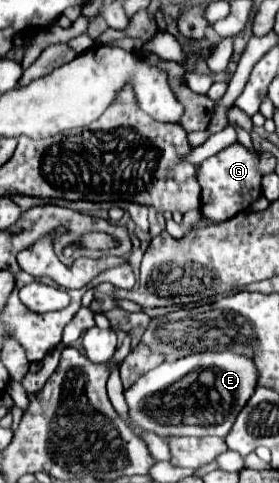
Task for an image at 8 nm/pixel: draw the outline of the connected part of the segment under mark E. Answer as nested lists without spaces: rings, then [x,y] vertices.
[[[232,350],[192,354],[174,362],[162,362],[124,390],[128,422],[162,438],[170,436],[220,436],[224,438],[238,412],[256,388],[254,362]]]

